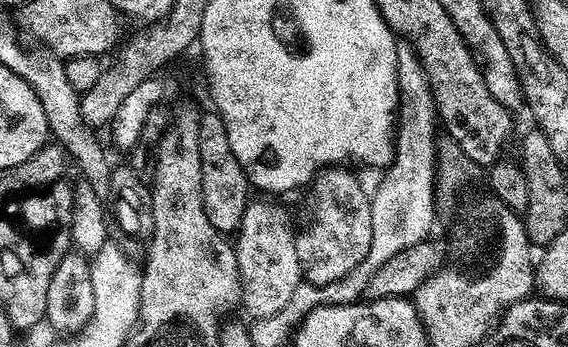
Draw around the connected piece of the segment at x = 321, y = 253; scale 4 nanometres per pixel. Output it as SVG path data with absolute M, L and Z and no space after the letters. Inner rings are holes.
M330 167L314 178L314 222L294 238L301 276L315 287L348 275L365 259L372 243L370 197L358 186L357 179L344 170Z

